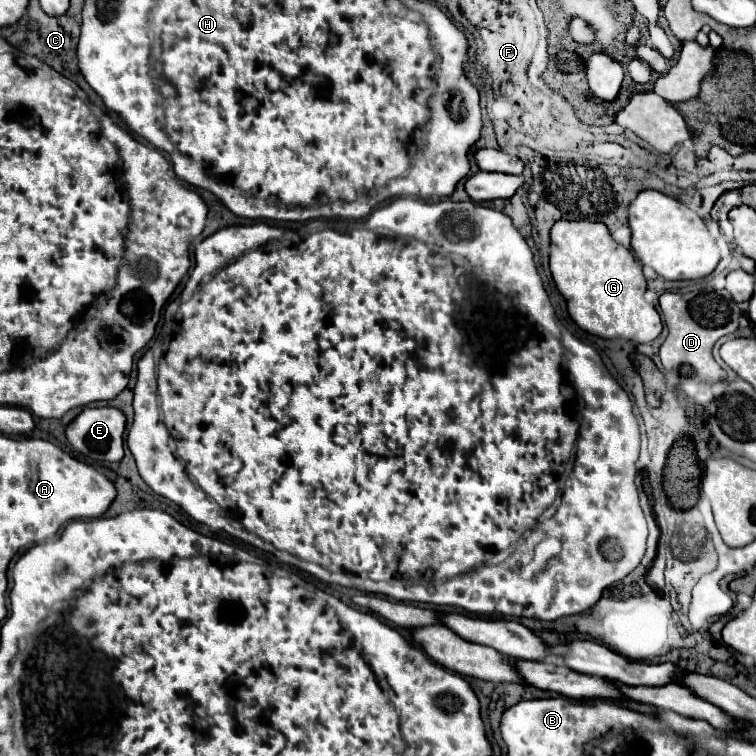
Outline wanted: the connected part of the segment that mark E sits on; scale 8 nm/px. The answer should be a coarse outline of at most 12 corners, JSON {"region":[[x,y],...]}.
{"region":[[86,407],[66,439],[94,461],[124,457],[126,417],[114,407]]}

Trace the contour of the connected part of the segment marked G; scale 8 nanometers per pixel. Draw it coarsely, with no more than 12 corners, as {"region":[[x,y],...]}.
{"region":[[556,221],[550,271],[602,339],[662,333],[642,267],[604,223]]}

